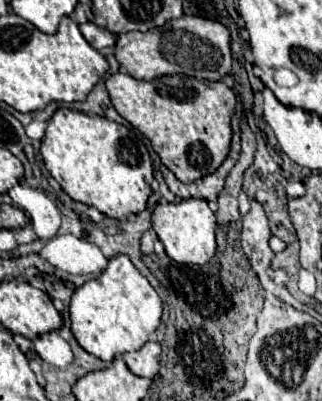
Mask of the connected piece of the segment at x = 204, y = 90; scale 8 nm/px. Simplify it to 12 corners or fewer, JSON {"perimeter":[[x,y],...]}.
{"perimeter":[[180,74],[106,78],[180,182],[226,160],[236,96]]}

